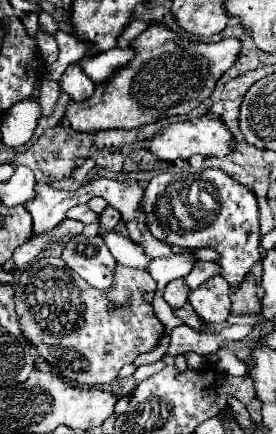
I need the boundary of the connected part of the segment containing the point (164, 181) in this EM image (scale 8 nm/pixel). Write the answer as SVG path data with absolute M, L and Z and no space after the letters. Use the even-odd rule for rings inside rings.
M215 169L215 181L201 179L199 175L191 173L161 173L155 175L143 193L141 211L145 213L145 225L151 235L163 243L179 245L185 249L199 249L199 247L215 247L219 251L217 263L223 267L223 277L231 287L243 281L245 273L257 263L259 257L259 209L255 195L241 183L233 181L221 169Z

